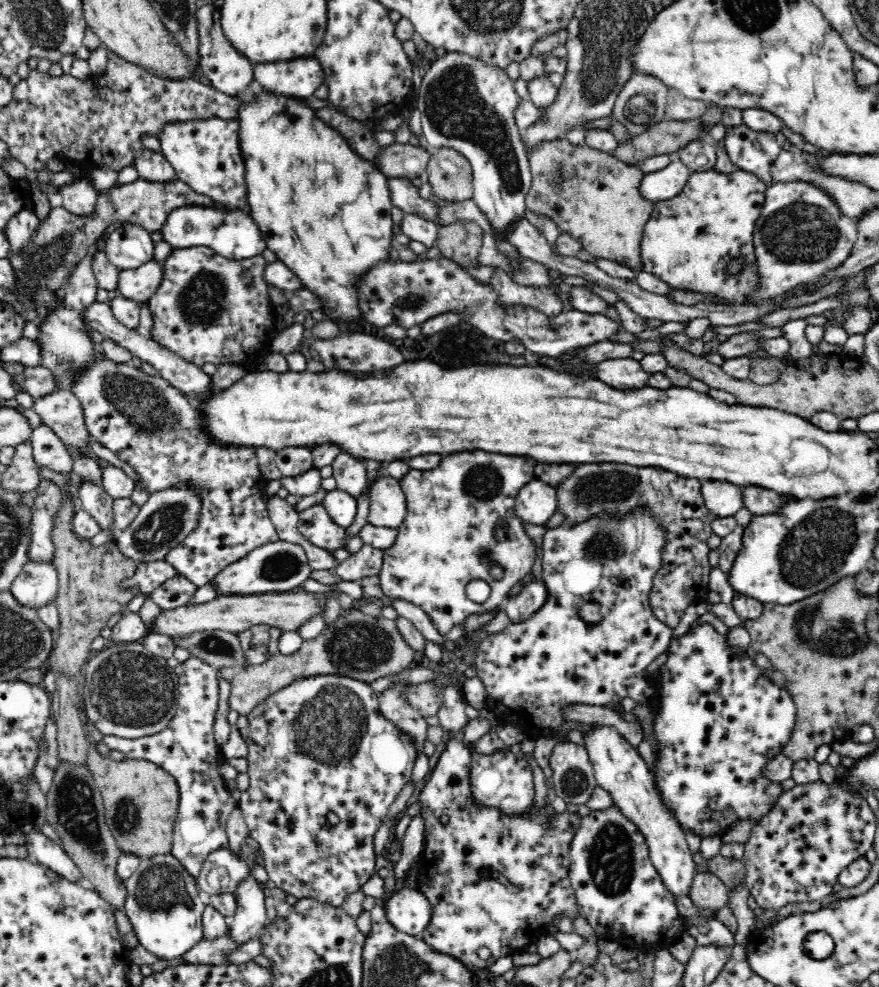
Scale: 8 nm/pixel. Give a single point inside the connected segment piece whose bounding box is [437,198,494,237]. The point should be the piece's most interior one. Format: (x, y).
(451, 211)

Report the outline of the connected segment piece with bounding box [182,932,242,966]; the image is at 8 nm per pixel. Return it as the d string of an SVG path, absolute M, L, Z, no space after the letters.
M227 932L225 936L218 939L208 941L204 939L198 942L194 948L188 951L182 959L185 964L204 964L208 966L228 966L228 954L230 951L240 948L242 943L234 943L230 932Z

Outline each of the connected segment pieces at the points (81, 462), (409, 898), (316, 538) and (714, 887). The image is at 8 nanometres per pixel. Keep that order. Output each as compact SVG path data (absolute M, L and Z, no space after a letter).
M57 389L52 394L45 394L42 398L34 399L33 409L42 422L45 422L61 438L73 461L73 471L78 472L84 480L102 486L102 470L97 464L97 456L90 450L92 437L84 423L84 413L81 402L72 391Z
M404 887L382 904L388 922L399 932L422 938L432 918L432 904L418 890Z
M321 504L300 512L297 528L308 542L331 552L340 548L346 549L349 541L346 539L346 530L332 521Z
M709 871L699 872L693 876L689 897L702 910L724 908L727 904L728 887L715 874Z

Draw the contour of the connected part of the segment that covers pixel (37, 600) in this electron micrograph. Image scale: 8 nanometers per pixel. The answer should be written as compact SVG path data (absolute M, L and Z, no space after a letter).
M29 560L13 581L11 594L22 606L37 610L58 598L59 577L50 561Z

